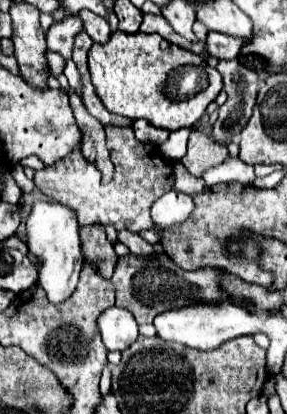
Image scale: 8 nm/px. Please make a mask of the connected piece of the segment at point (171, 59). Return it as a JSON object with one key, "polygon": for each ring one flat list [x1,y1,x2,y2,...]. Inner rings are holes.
{"polygon":[[114,31,108,43,92,45,88,53,88,65,90,65,92,83,96,87,98,97,112,113,124,115,128,119,146,119,152,125,164,127,170,131,194,127,200,121,200,117,206,113,206,107,222,91,220,73,214,67,210,67,202,55,196,55,192,51,186,51,184,47,166,43,160,35,154,35,154,33,146,35,138,31,134,35,126,35,124,31],[134,37,136,37,136,43,134,43],[148,49,154,49,154,51,148,53],[182,67,204,69,206,83,202,83,198,93,192,97,186,97,186,99,168,97,168,91,165,94,165,89,168,86,169,76,172,83,172,73],[140,93,142,93,142,99,140,99]]}

